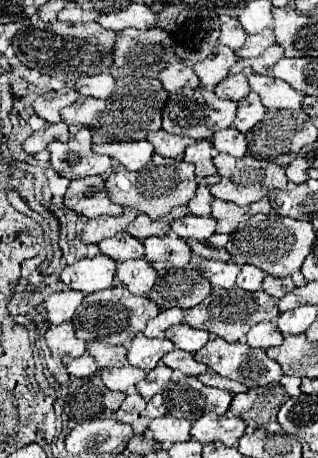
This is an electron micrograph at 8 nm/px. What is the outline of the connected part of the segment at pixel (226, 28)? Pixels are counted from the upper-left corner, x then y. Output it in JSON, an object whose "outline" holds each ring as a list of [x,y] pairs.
{"outline":[[[229,18],[221,24],[221,36],[219,36],[219,42],[223,46],[229,46],[231,50],[239,50],[245,42],[245,36],[247,32],[243,30],[243,26],[239,24],[237,18]]]}

